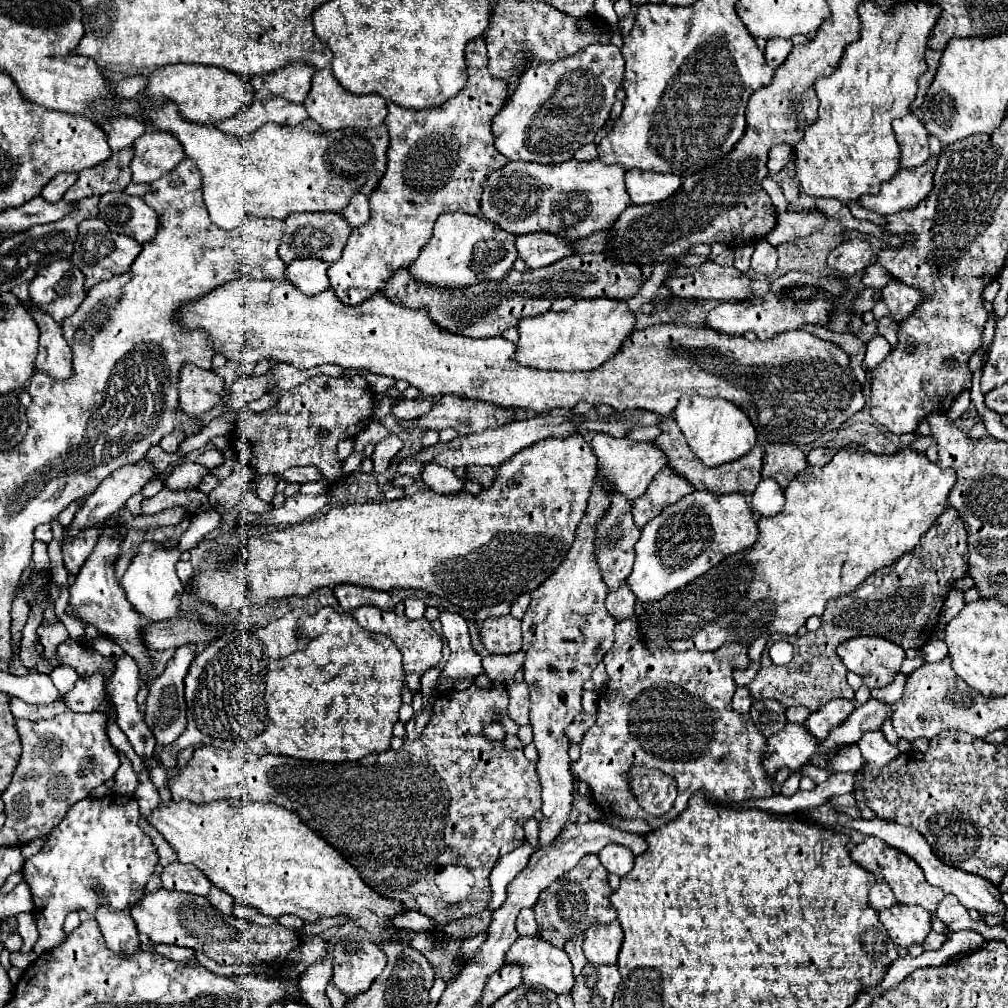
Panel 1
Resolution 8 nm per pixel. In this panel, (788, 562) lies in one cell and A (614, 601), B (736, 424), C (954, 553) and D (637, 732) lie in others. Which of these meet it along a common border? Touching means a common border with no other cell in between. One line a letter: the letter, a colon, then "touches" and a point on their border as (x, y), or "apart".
A: touches (634, 609)
B: apart
C: touches (885, 566)
D: touches (681, 650)

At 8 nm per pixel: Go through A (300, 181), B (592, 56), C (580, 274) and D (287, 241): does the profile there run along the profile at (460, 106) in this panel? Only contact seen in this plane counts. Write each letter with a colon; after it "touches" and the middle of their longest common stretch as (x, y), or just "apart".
A: touches (387, 158)
B: touches (493, 134)
C: touches (390, 276)
D: touches (343, 248)

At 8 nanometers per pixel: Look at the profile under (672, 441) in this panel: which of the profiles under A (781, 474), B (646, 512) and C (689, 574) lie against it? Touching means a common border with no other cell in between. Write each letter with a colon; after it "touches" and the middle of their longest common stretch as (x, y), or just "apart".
A: touches (762, 461)
B: touches (682, 476)
C: touches (720, 494)

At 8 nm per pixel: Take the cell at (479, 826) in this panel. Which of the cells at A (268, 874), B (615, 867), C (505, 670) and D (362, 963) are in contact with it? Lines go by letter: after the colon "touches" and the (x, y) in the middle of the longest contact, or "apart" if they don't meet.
A: touches (308, 826)
B: apart
C: touches (501, 682)
D: apart

